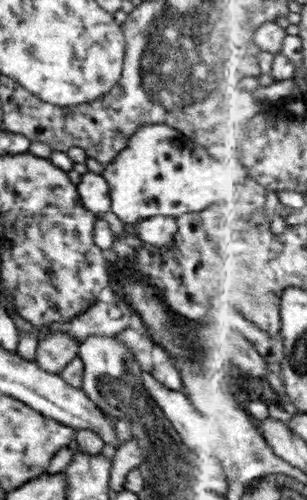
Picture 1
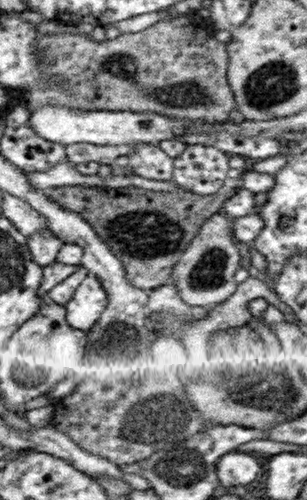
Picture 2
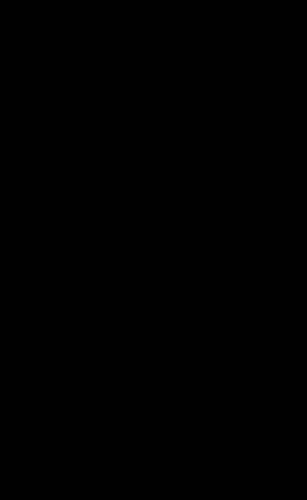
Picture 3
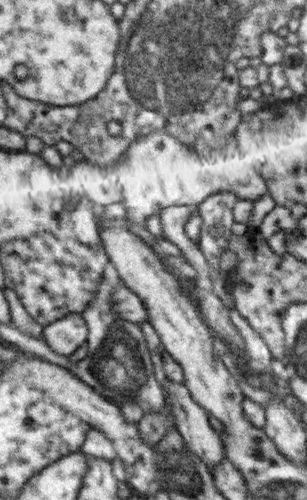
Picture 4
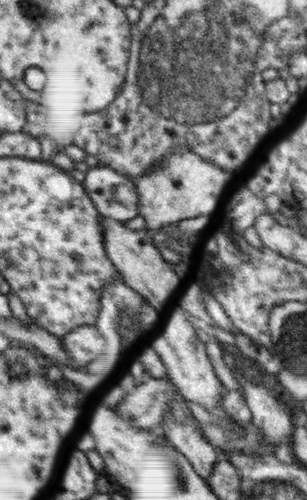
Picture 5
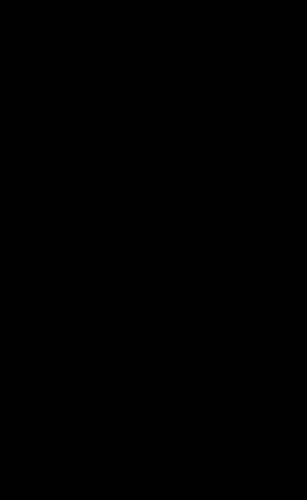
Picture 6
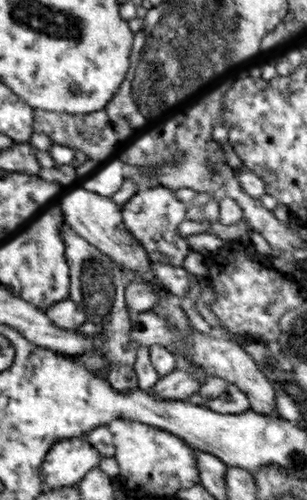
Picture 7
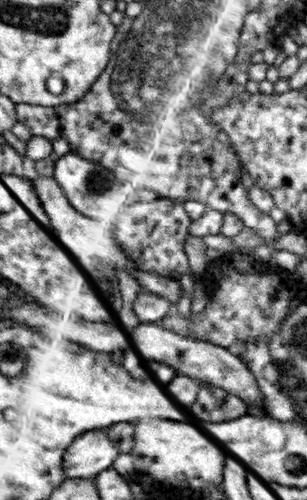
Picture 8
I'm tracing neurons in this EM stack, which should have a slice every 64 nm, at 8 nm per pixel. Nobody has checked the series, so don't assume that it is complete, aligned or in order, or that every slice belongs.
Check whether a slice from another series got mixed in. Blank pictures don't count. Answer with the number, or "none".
2

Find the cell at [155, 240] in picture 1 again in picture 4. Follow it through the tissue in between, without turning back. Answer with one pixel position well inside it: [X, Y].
[174, 218]

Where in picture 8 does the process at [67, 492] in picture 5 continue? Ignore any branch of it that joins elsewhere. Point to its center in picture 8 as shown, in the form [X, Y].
[116, 495]

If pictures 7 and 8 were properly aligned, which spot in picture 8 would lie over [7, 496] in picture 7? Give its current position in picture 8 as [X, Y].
[20, 493]

